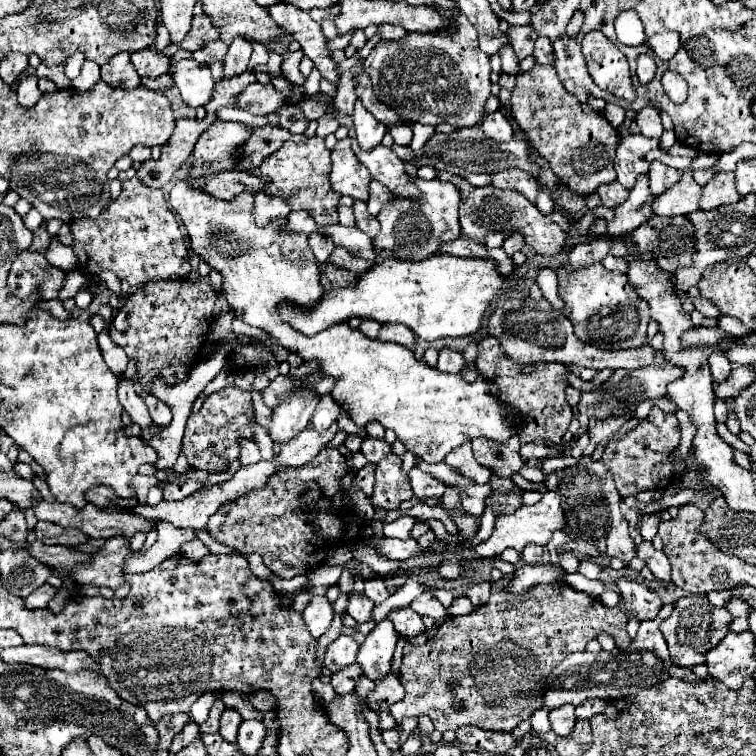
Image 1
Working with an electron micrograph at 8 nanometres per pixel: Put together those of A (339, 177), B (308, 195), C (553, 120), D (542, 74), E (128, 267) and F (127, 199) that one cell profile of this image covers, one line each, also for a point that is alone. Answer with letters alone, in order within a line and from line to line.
A
B
C D
E F

